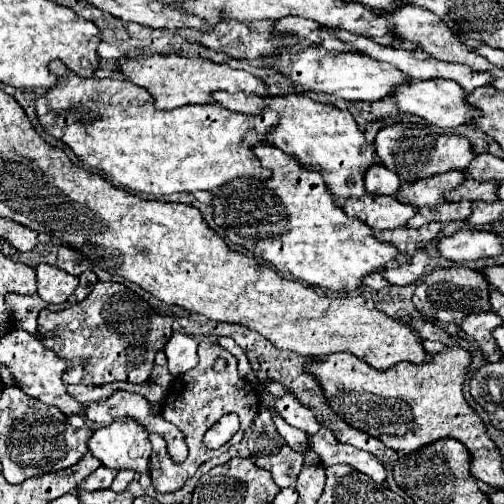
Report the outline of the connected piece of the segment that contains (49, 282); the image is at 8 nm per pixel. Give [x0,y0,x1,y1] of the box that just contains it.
[37,265,77,303]

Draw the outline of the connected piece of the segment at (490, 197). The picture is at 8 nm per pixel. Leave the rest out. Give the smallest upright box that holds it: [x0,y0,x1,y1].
[447,179,497,201]

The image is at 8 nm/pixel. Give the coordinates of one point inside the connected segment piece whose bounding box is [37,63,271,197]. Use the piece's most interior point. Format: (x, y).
(112, 125)

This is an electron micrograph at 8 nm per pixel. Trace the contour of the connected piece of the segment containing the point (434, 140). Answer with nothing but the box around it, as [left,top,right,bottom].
[375,123,475,183]

